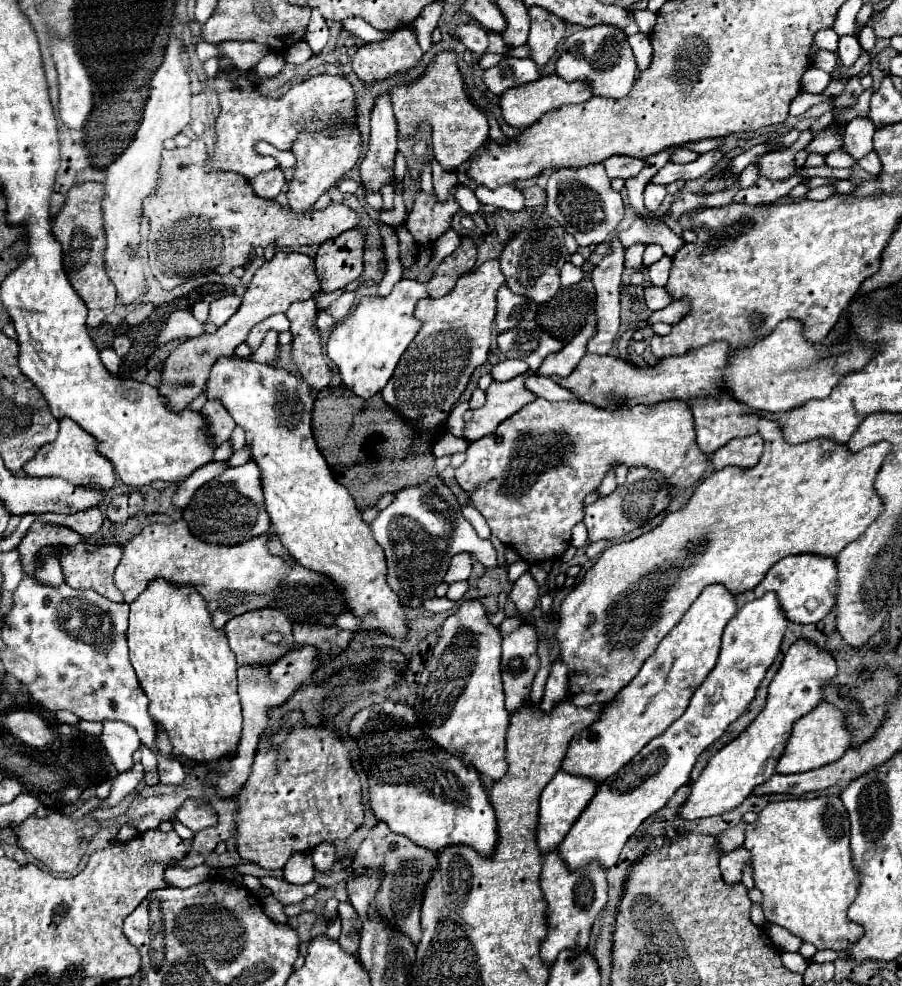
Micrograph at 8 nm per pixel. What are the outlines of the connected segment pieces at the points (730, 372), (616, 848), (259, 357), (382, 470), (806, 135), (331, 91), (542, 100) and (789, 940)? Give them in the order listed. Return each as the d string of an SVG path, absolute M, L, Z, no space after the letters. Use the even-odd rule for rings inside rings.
M845 313L841 315L839 323L835 325L835 329L821 341L821 343L811 343L805 339L803 335L803 325L799 319L787 319L785 323L779 323L775 327L775 331L757 341L751 349L743 347L735 359L731 363L727 363L727 343L709 343L701 349L689 351L687 355L681 357L669 357L663 359L659 365L651 367L651 369L643 369L643 367L633 367L627 365L623 359L613 357L613 355L585 355L581 359L581 363L577 365L577 371L573 371L573 375L569 377L551 377L555 383L559 383L561 387L567 387L571 391L575 391L579 395L581 401L593 403L597 407L605 407L605 409L617 409L617 407L635 407L635 403L639 405L657 405L661 401L687 401L689 397L703 397L703 395L717 395L721 387L731 389L731 393L735 395L737 401L743 401L745 405L749 405L755 411L769 411L769 413L783 413L783 411L791 411L795 407L801 407L803 403L811 401L811 399L825 399L829 397L829 393L833 391L833 387L841 381L841 377L861 371L869 359L873 359L873 355L879 351L877 343L865 343L861 341L853 329L849 327L849 321L845 319ZM833 343L837 345L849 345L849 351L843 351L839 355L825 355L825 351L831 349Z
M765 593L761 599L755 599L737 611L723 631L717 665L697 687L685 713L671 723L663 735L651 739L645 751L641 751L641 755L637 755L625 771L617 771L609 783L601 783L585 811L565 835L557 853L569 871L587 867L593 861L605 869L617 863L623 845L637 831L637 827L649 815L659 811L669 797L687 783L689 773L703 749L719 739L729 723L733 723L747 709L755 697L755 689L765 677L765 671L779 653L783 633L789 623L791 621L785 617L777 593Z
M273 329L267 331L261 347L259 347L251 357L242 359L245 361L255 361L255 363L269 363L269 361L273 361L275 355L277 355L277 335L279 335L279 333L273 331Z
M341 385L323 389L315 399L311 425L315 441L329 467L351 467L349 483L343 485L351 487L349 493L359 511L373 507L389 491L399 491L437 475L431 445L435 437L441 435L441 429L417 435L409 421L403 421L403 417L387 407L381 393L373 395L369 401L361 401L359 395Z
M803 131L797 139L795 145L791 145L785 151L775 151L775 153L765 153L759 157L757 171L763 177L771 177L771 179L787 179L793 175L795 171L795 153L799 149L805 149L811 143L813 135L809 131Z
M231 67L221 69L215 79L215 91L219 97L221 113L215 121L215 153L209 157L211 167L217 167L221 171L233 171L247 179L253 179L255 175L269 171L277 167L275 157L261 157L255 153L253 145L255 141L269 141L279 151L289 151L299 137L299 133L319 133L327 131L327 127L341 127L347 125L351 119L357 119L357 101L355 91L351 83L341 75L315 75L309 77L297 85L293 85L281 99L273 99L269 95L261 95L259 87L251 83L249 71ZM233 73L239 73L233 81Z
M543 75L537 81L531 81L531 83L525 83L525 85L519 85L519 87L513 87L513 89L505 91L501 95L499 105L501 105L503 119L509 125L519 127L519 129L527 129L533 123L537 123L537 119L541 119L547 111L559 109L559 107L569 105L569 103L583 103L583 101L587 101L591 97L593 97L593 89L591 89L589 83L565 81L559 75Z
M769 925L769 927L767 927L767 935L771 937L771 941L775 943L775 947L777 947L779 951L797 951L799 945L803 943L799 937L791 935L787 929L777 927L777 925Z

